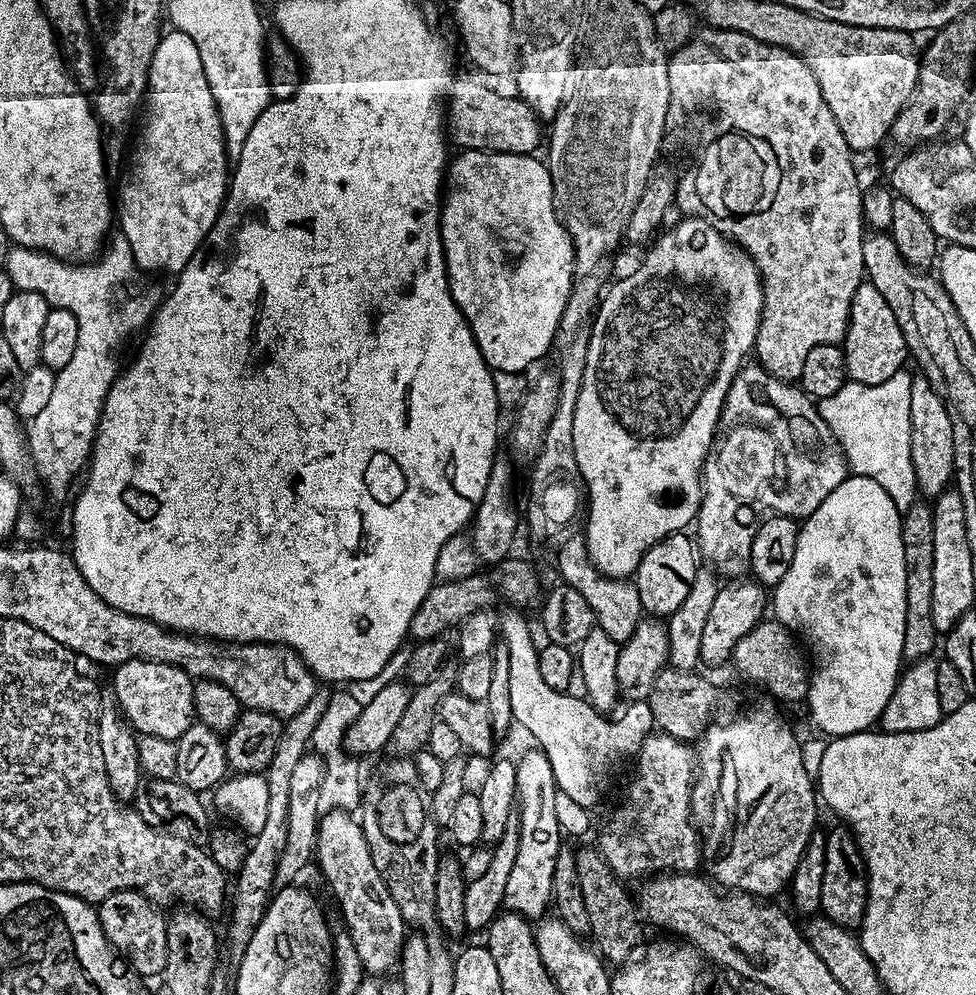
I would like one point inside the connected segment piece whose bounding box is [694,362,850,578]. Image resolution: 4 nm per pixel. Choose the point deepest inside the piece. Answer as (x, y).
(772, 453)

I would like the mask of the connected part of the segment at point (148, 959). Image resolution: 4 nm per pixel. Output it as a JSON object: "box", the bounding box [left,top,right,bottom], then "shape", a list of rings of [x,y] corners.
{"box":[96,888,168,978],"shape":[[[133,888],[110,894],[105,900],[99,901],[96,908],[96,917],[100,920],[106,938],[122,957],[125,965],[140,978],[159,977],[166,966],[168,922],[165,913],[160,912],[163,911],[157,905]]]}

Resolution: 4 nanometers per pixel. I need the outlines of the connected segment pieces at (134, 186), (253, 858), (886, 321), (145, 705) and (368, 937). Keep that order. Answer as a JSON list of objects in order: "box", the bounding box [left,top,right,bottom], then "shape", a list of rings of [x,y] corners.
[{"box":[118,30,230,274],"shape":[[[168,30],[161,35],[148,70],[146,112],[147,108],[148,121],[144,124],[144,133],[141,134],[140,141],[136,144],[136,153],[133,154],[132,165],[128,168],[128,177],[120,184],[120,196],[118,192],[118,232],[119,235],[126,238],[128,251],[132,253],[132,260],[137,268],[145,273],[172,272],[171,274],[178,274],[188,265],[190,258],[198,251],[200,245],[208,239],[208,231],[214,226],[220,208],[224,205],[224,198],[230,183],[230,157],[224,148],[222,122],[216,109],[214,94],[210,94],[210,82],[206,82],[206,70],[202,70],[202,54],[198,54],[198,46],[194,46],[190,34]]]},{"box":[226,690,329,968],"shape":[[[318,690],[307,703],[296,714],[290,716],[285,721],[282,736],[279,739],[277,749],[274,750],[273,761],[270,762],[266,778],[269,787],[269,813],[266,814],[266,823],[262,826],[262,830],[254,837],[246,851],[243,866],[237,872],[236,890],[234,892],[234,906],[230,914],[230,922],[228,924],[228,932],[226,934],[226,952],[228,954],[228,962],[232,968],[237,968],[248,948],[250,939],[252,938],[258,924],[263,918],[264,909],[269,903],[275,887],[275,878],[277,870],[277,860],[281,856],[282,850],[286,844],[286,815],[289,813],[290,802],[290,785],[291,772],[298,766],[298,761],[304,755],[307,755],[311,740],[326,706],[328,706],[329,695]]]},{"box":[842,282,909,385],"shape":[[[862,282],[858,290],[854,290],[854,298],[848,315],[848,329],[842,341],[848,380],[857,385],[886,382],[895,372],[905,367],[904,360],[909,359],[906,338],[902,338],[902,330],[898,330],[898,322],[890,311],[886,298],[874,290],[874,286]]]},{"box":[112,660,194,741],"shape":[[[128,660],[112,676],[114,703],[133,732],[142,736],[177,741],[194,722],[192,677],[178,666],[150,660]]]},{"box":[315,811,406,976],"shape":[[[347,811],[330,812],[321,819],[316,829],[315,863],[320,863],[320,872],[328,879],[336,900],[340,903],[340,912],[344,915],[343,923],[358,950],[361,966],[365,973],[382,976],[391,973],[400,963],[400,951],[404,948],[406,925],[394,898],[390,898],[390,890],[386,882],[382,882],[382,874],[378,874],[378,866],[374,866],[374,858],[370,854],[370,846],[364,837],[364,830],[359,819]]]}]

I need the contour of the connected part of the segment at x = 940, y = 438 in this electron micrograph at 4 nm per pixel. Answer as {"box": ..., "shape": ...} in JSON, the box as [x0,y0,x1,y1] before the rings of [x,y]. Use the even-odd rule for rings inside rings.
{"box":[910,374,956,497],"shape":[[[922,374],[913,375],[910,386],[910,462],[914,466],[914,478],[921,497],[938,497],[953,483],[956,470],[954,426],[950,426],[950,414],[944,400]]]}

